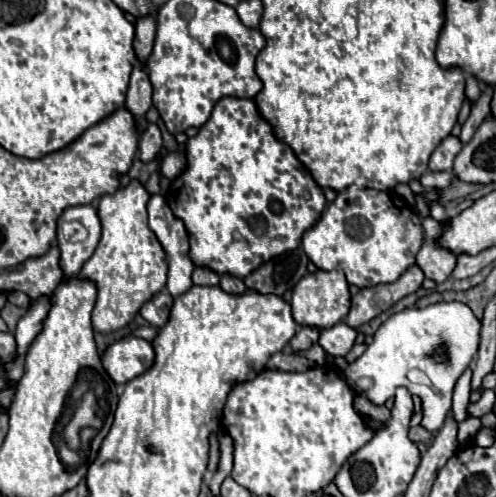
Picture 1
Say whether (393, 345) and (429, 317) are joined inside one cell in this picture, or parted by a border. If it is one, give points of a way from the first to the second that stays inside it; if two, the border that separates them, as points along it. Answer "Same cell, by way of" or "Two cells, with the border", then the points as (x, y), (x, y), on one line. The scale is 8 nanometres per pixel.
Same cell, by way of (403, 331)

